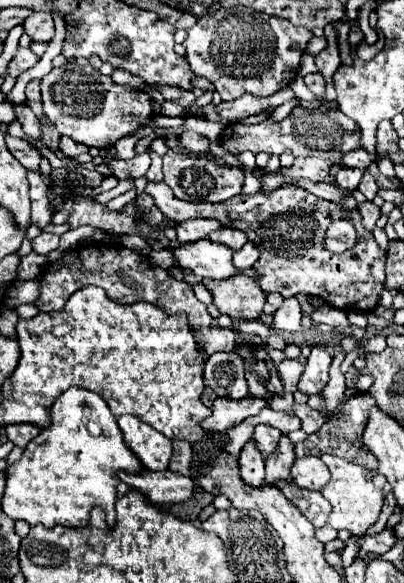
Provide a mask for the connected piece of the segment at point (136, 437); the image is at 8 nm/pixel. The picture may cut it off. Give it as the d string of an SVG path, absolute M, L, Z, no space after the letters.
M121 415L117 417L117 423L123 431L127 447L135 453L135 457L141 461L145 469L149 471L167 469L173 453L169 437L165 437L157 429L151 429L151 425L141 421L137 415Z

